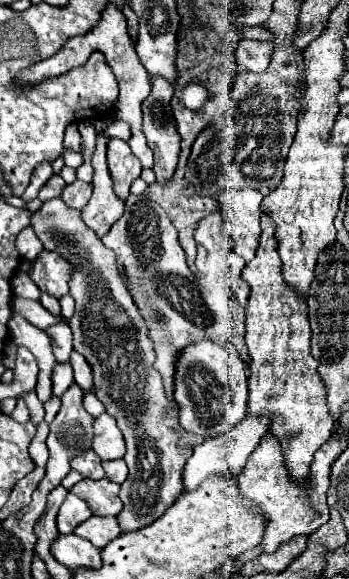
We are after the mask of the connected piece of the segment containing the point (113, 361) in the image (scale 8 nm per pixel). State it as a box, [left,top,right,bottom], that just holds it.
[31,201,203,531]

